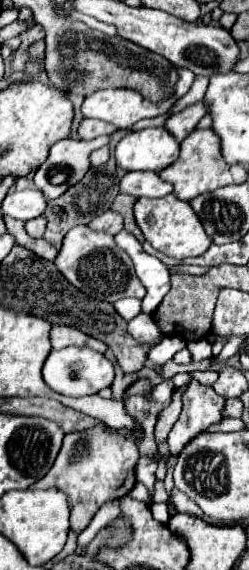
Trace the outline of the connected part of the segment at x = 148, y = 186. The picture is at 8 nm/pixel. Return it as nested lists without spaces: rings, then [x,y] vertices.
[[[128,172],[120,180],[120,192],[142,198],[162,198],[170,194],[174,186],[170,182],[164,182],[156,172]]]

